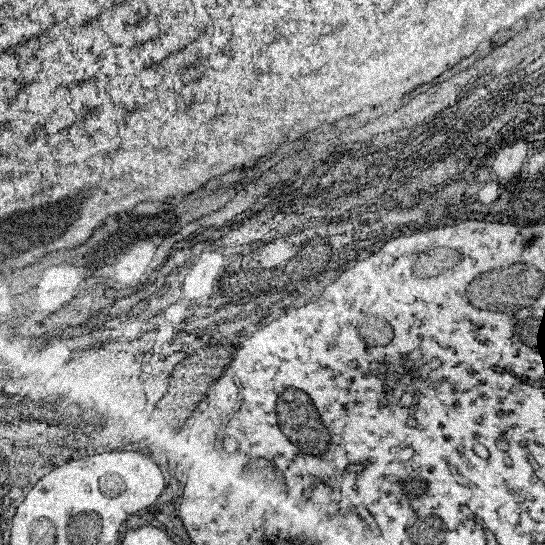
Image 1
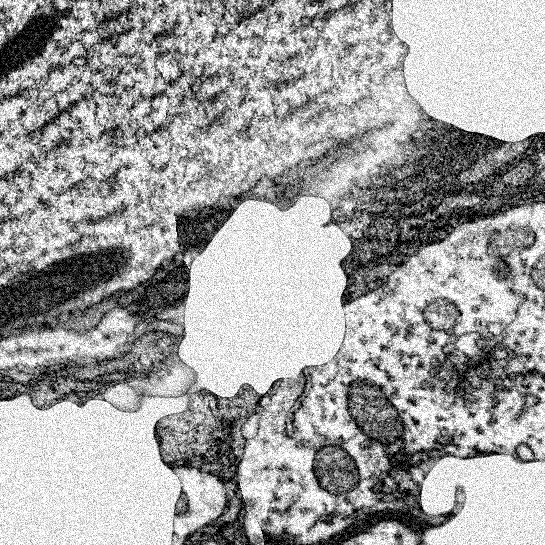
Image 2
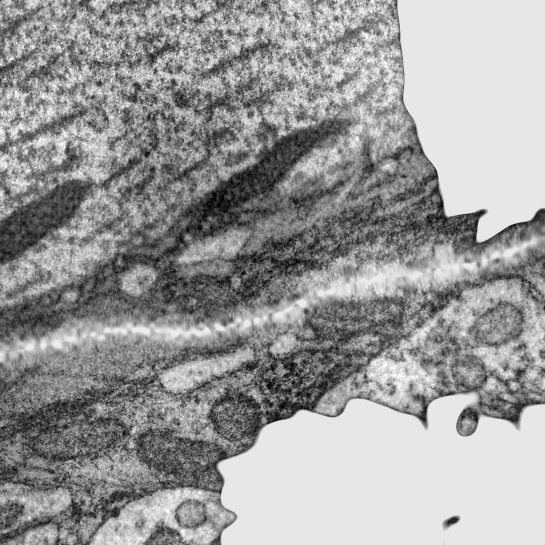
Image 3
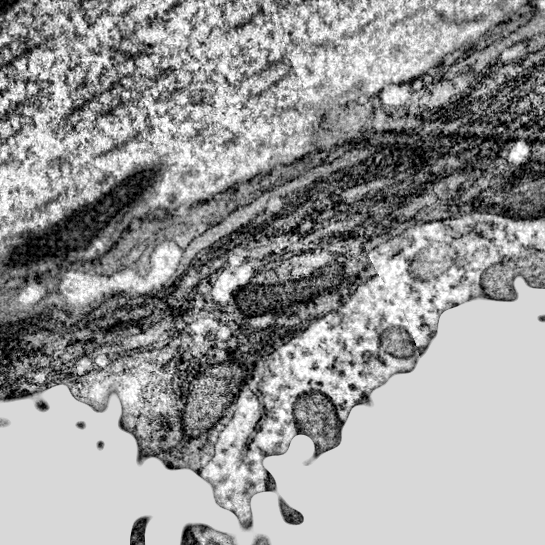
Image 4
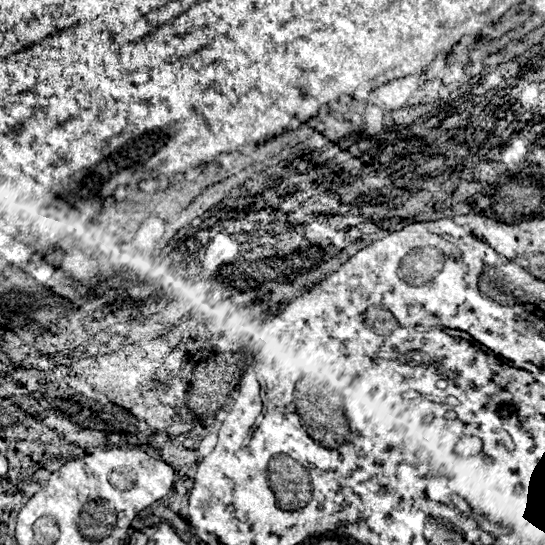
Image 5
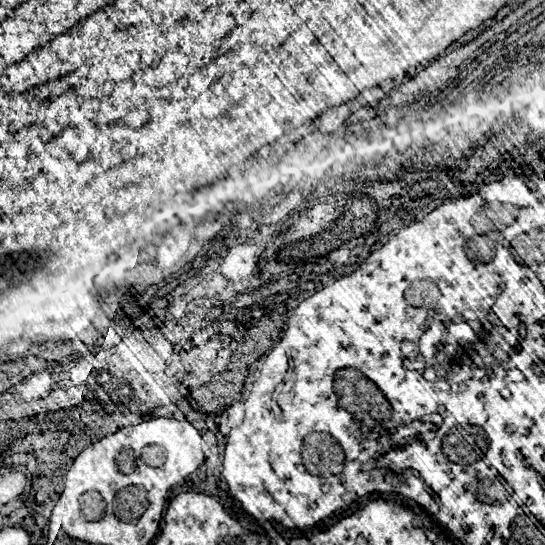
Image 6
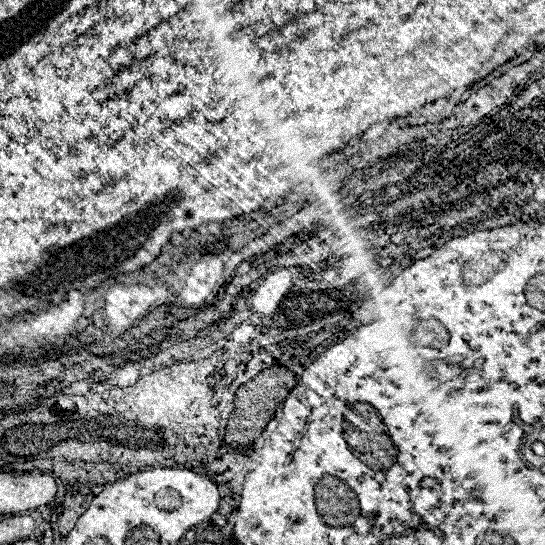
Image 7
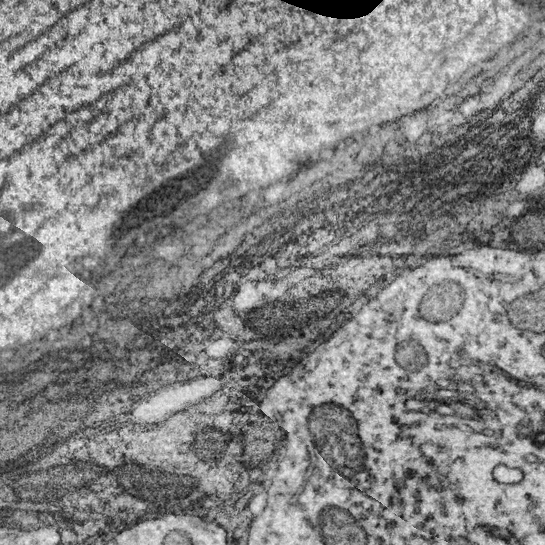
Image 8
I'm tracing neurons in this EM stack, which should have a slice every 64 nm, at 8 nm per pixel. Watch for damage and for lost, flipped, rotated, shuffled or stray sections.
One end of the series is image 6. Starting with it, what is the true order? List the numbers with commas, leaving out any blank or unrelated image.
6, 2, 1, 7, 4, 5, 8, 3

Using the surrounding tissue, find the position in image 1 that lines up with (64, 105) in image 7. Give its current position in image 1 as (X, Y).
(1, 80)

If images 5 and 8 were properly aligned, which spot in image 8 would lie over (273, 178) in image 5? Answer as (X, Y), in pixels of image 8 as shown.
(295, 221)

